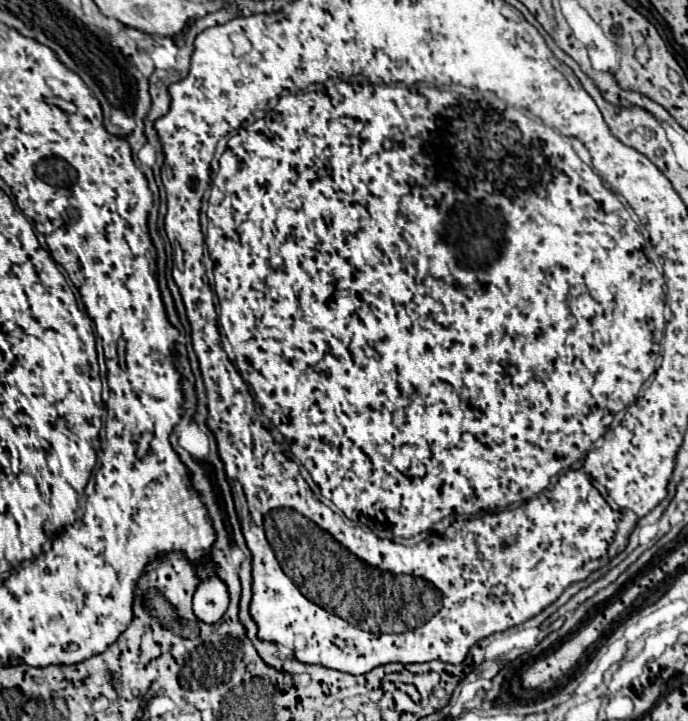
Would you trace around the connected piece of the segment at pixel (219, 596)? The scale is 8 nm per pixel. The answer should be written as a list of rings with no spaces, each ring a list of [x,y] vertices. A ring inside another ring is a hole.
[[[210,565],[200,569],[202,583],[194,593],[194,613],[204,623],[216,623],[228,609],[228,591],[226,585],[214,575]]]

